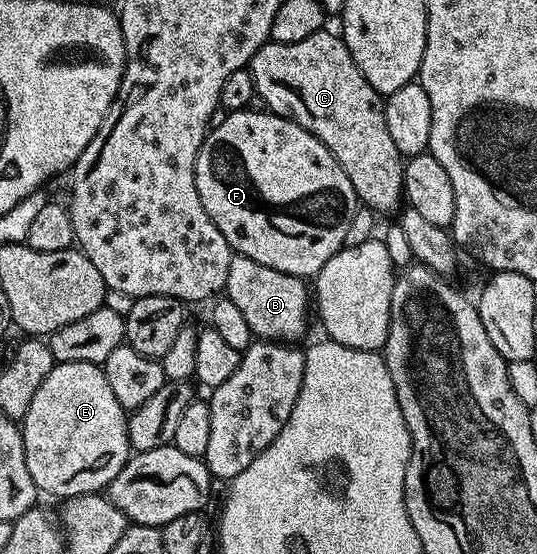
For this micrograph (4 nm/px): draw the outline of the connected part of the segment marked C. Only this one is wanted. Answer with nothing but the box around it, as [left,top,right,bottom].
[250,29,404,215]

